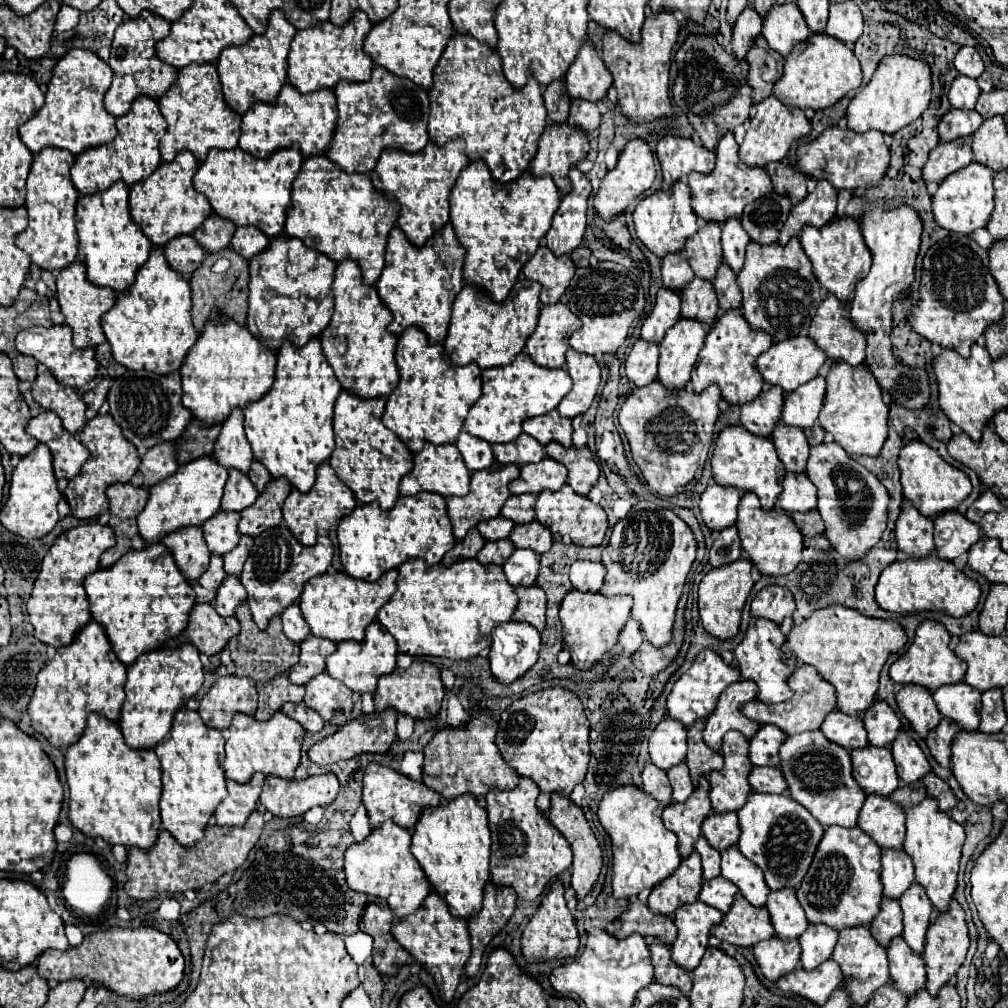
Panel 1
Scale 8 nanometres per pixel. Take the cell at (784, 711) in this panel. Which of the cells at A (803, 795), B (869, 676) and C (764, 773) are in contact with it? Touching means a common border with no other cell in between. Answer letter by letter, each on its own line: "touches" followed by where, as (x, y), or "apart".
A: touches (804, 731)
B: touches (823, 677)
C: apart

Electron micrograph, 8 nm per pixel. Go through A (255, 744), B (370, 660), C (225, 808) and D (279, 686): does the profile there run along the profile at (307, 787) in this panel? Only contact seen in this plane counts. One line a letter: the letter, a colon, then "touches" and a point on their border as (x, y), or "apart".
A: touches (279, 776)
B: apart
C: touches (261, 791)
D: apart

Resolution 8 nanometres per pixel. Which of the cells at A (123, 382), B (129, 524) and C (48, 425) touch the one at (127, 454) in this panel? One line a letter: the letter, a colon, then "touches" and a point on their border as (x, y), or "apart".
A: touches (121, 430)
B: touches (108, 487)
C: touches (86, 459)

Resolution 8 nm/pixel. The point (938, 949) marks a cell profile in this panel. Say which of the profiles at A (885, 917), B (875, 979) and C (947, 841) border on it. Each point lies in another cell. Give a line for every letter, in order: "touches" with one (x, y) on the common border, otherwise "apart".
A: apart
B: apart
C: touches (946, 909)

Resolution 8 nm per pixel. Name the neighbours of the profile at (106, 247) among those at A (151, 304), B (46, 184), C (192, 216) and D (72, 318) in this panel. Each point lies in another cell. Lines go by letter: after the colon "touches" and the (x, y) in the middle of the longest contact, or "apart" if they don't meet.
A: touches (136, 272)
B: touches (76, 227)
C: touches (134, 220)
D: touches (92, 281)

